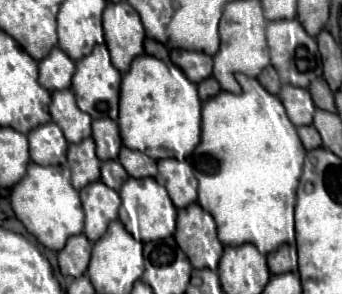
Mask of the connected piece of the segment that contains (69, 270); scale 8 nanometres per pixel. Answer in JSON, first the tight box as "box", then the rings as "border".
{"box":[58,234,92,276],"border":[[[84,234],[72,236],[66,246],[58,252],[58,266],[60,272],[64,276],[82,276],[88,268],[90,262],[90,254],[92,254],[92,244],[88,242],[88,238]]]}

